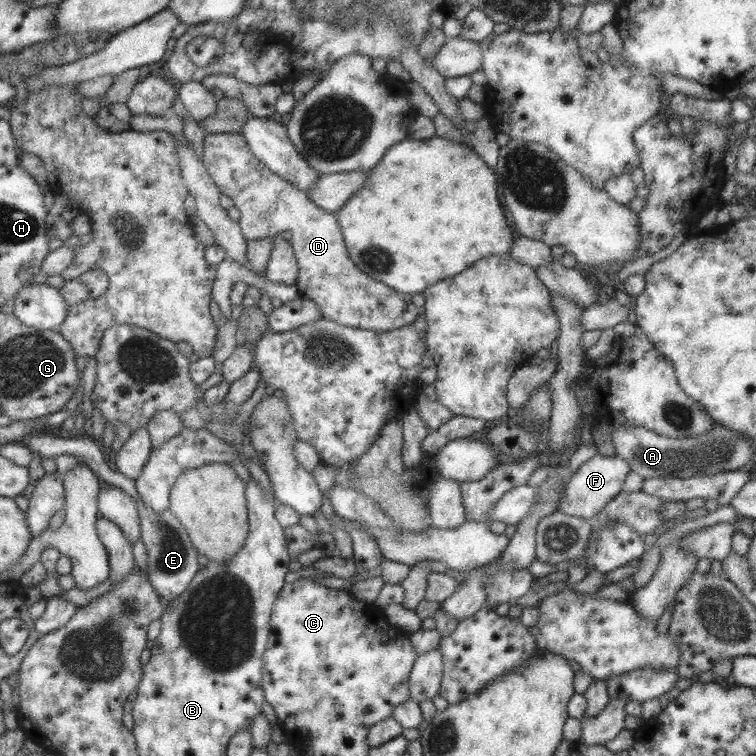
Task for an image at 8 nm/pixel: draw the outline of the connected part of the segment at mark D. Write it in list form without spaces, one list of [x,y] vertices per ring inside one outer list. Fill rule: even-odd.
[[[238,132],[206,134],[201,148],[200,161],[207,174],[240,212],[237,223],[245,240],[273,237],[284,230],[291,233],[289,243],[298,266],[298,296],[312,300],[325,320],[373,331],[391,331],[415,321],[420,311],[412,303],[402,301],[400,294],[353,264],[332,213],[315,206],[305,192],[261,164]]]

